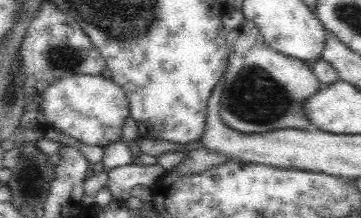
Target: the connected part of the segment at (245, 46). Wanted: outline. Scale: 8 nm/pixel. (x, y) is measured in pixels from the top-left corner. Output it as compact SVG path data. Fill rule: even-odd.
M250 21L228 33L230 53L224 73L219 115L231 129L243 134L267 134L275 129L311 129L303 103L321 88L310 64L279 53L261 37Z

